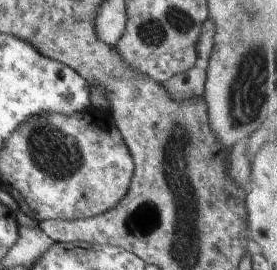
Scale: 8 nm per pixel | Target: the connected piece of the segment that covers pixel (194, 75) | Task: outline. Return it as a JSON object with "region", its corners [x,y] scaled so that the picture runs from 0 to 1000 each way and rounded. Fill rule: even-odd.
{"region":[[[697,244],[682,263],[646,270],[603,304],[581,304],[581,315],[603,330],[625,374],[671,378],[675,367],[704,367],[736,352],[744,259]]]}

